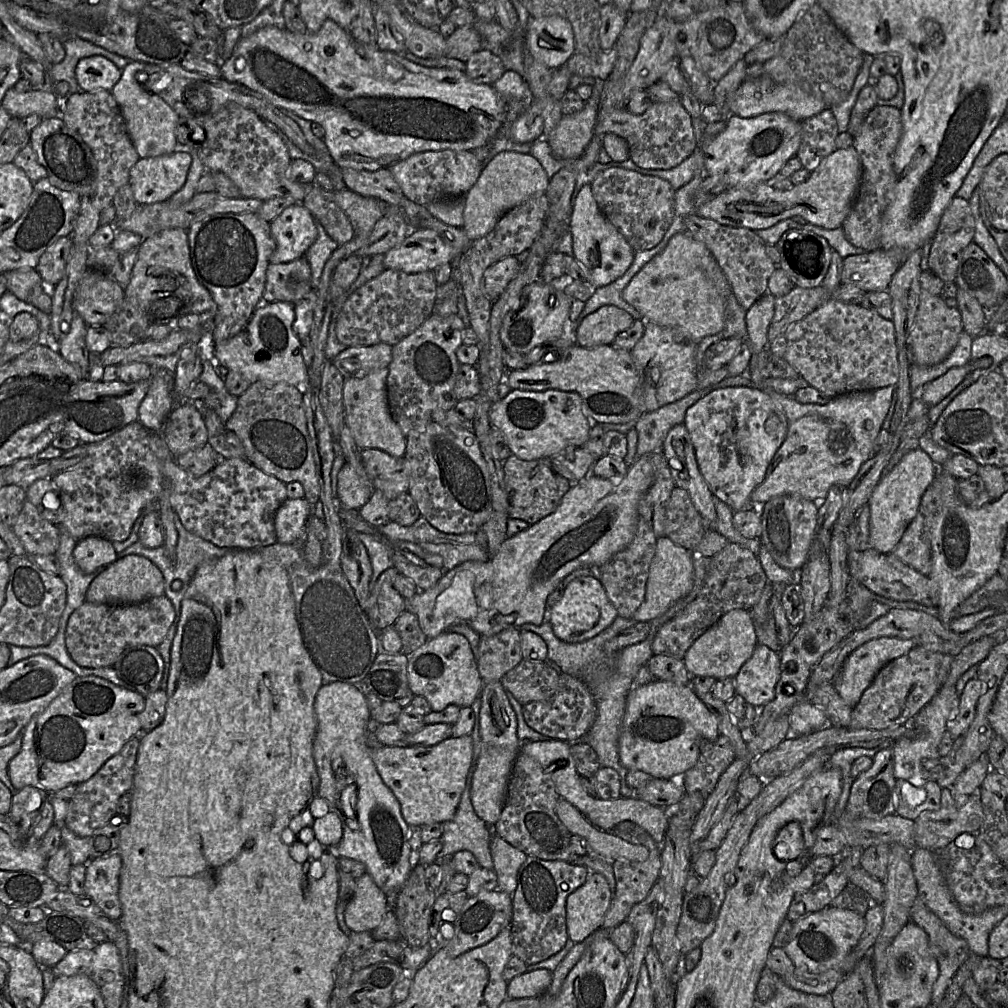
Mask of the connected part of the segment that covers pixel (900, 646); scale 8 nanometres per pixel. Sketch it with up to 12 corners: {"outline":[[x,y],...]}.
{"outline":[[879,637],[846,657],[832,681],[854,708],[878,671],[916,646]]}

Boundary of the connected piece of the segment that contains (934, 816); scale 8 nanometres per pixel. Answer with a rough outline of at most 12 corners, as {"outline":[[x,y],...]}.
{"outline":[[943,788],[940,809],[915,820],[917,848],[936,852],[984,822],[979,794],[958,807]]}

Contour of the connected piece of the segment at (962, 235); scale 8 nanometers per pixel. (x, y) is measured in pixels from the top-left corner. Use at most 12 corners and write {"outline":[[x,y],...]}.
{"outline":[[954,196],[932,239],[929,271],[955,280],[973,241],[969,202]]}

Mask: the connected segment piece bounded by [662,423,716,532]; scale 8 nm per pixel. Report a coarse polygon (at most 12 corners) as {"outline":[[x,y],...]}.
{"outline":[[684,423],[662,452],[676,486],[688,492],[705,532],[716,520],[713,494]]}

